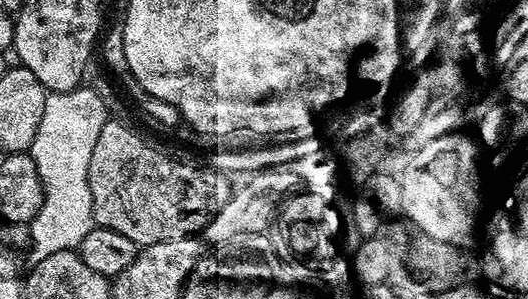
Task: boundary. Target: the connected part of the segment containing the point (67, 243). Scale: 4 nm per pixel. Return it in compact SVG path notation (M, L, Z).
M91 86L46 95L43 117L29 149L44 188L44 202L29 223L33 240L27 254L30 265L47 259L55 252L78 249L83 238L93 230L95 223L88 179L91 153L103 124L109 121L110 116L105 100Z

